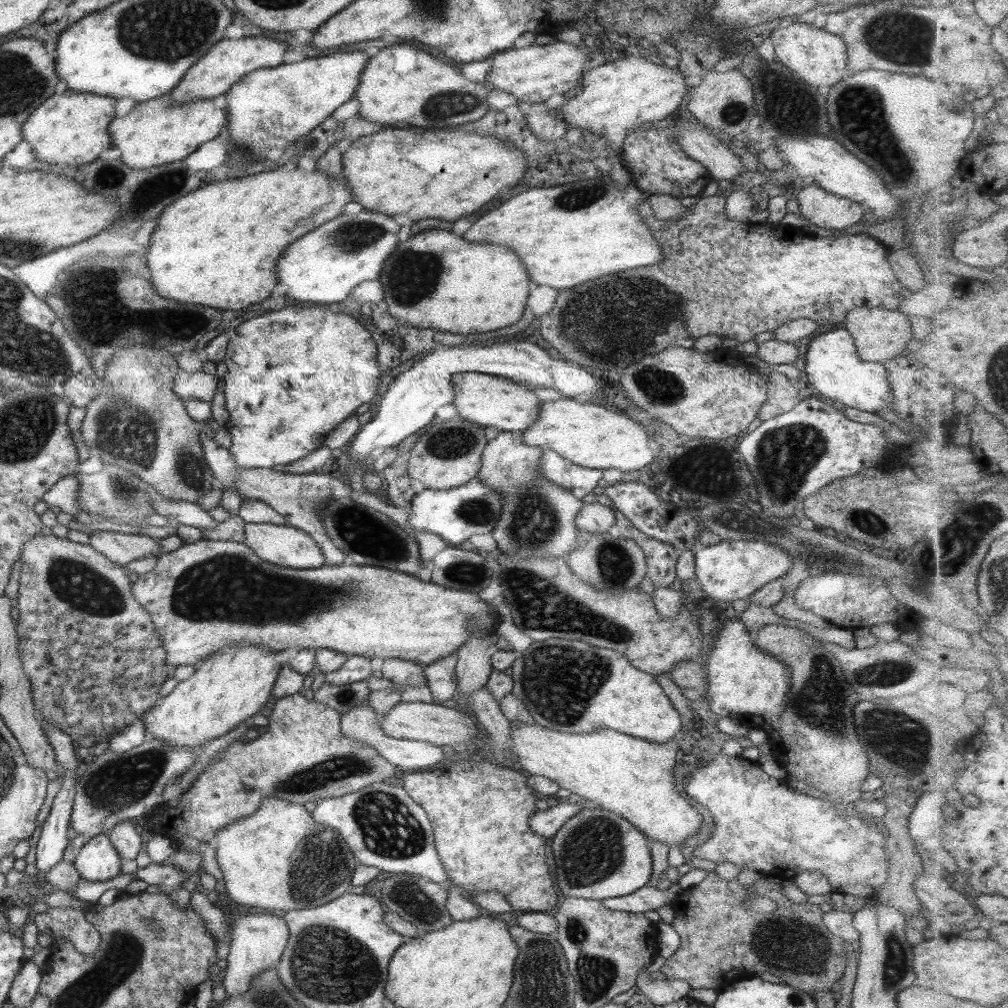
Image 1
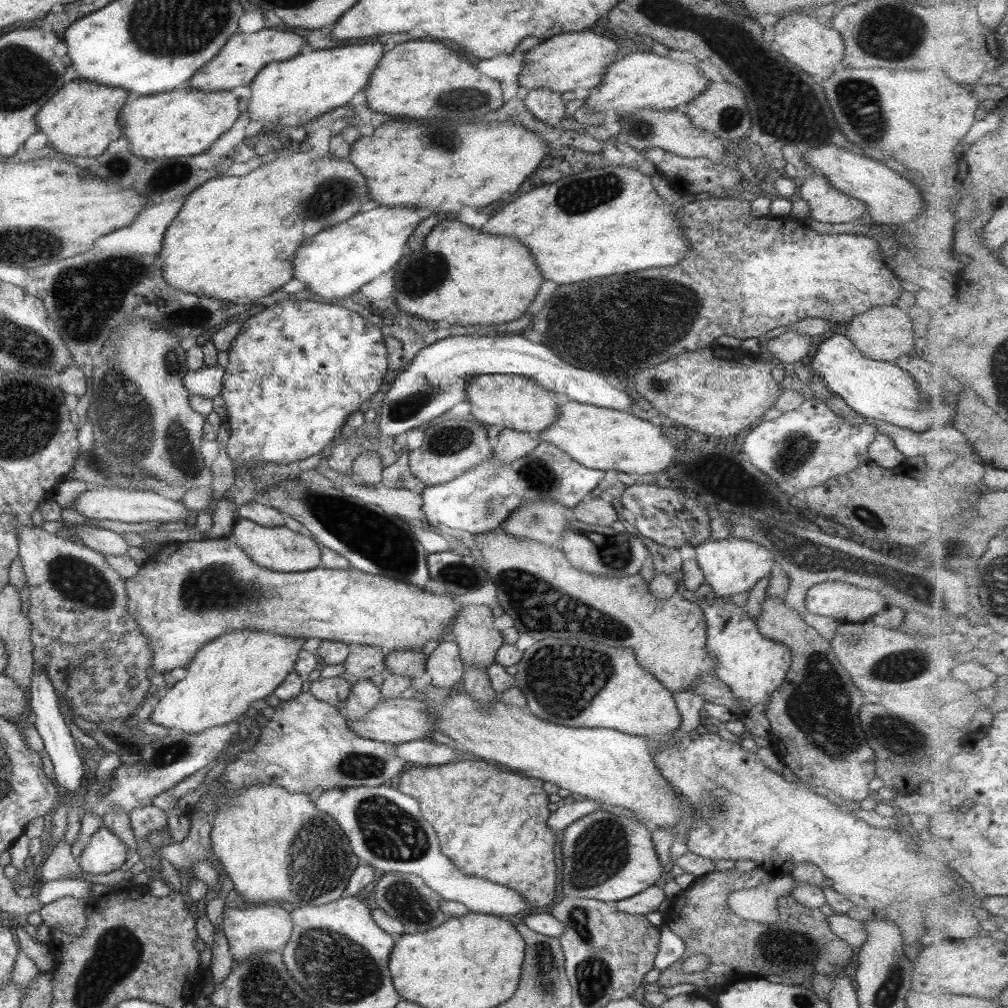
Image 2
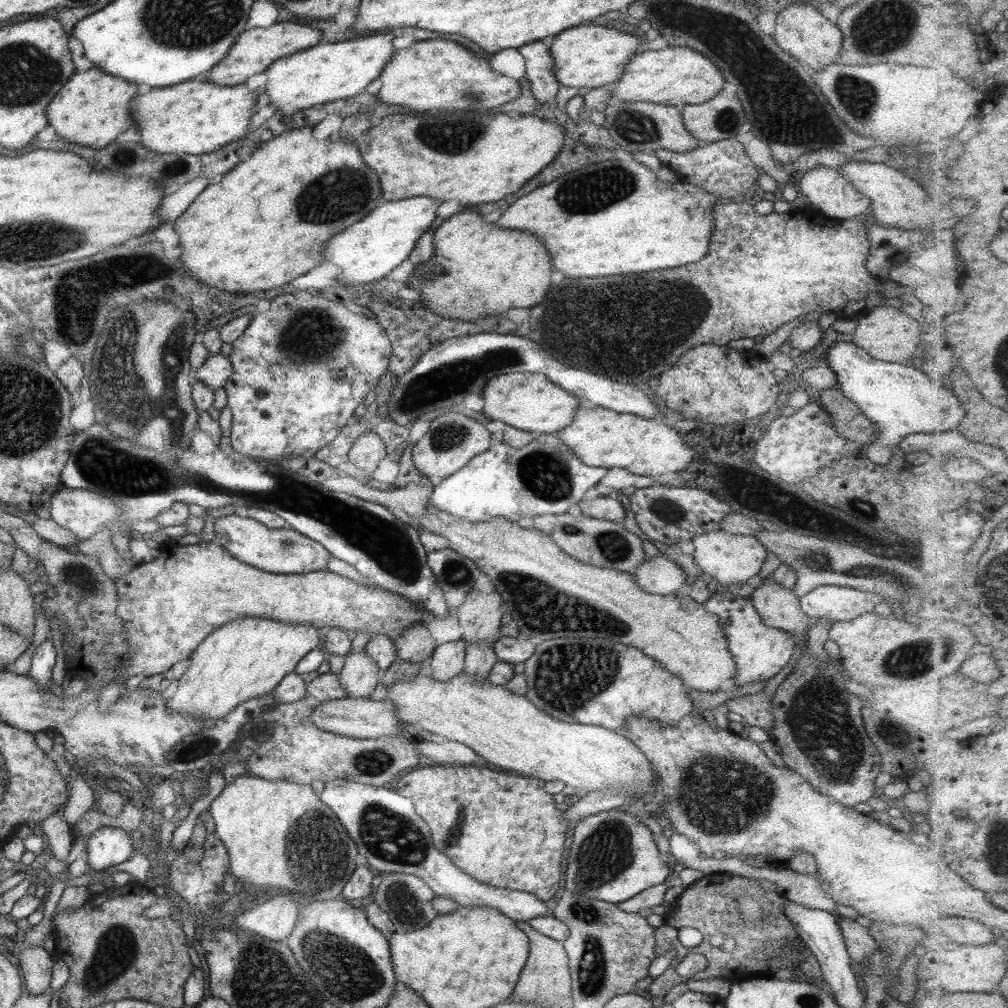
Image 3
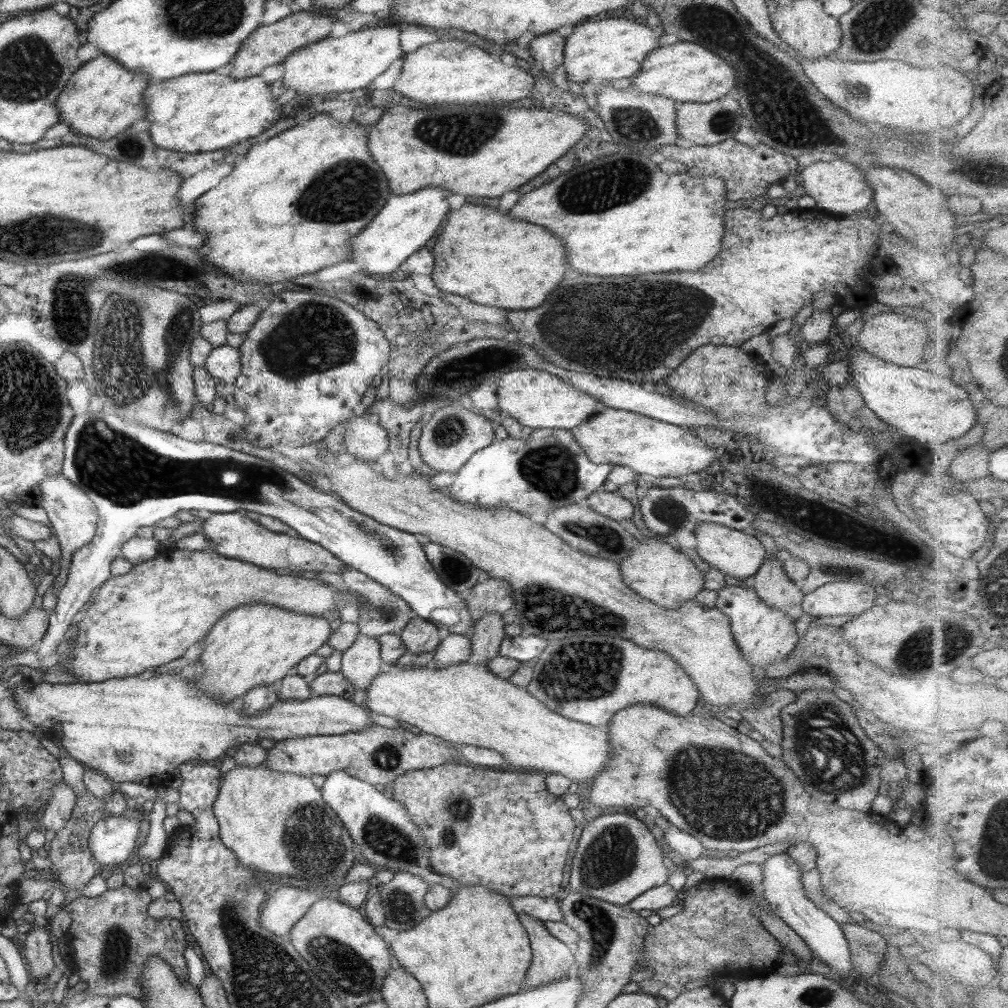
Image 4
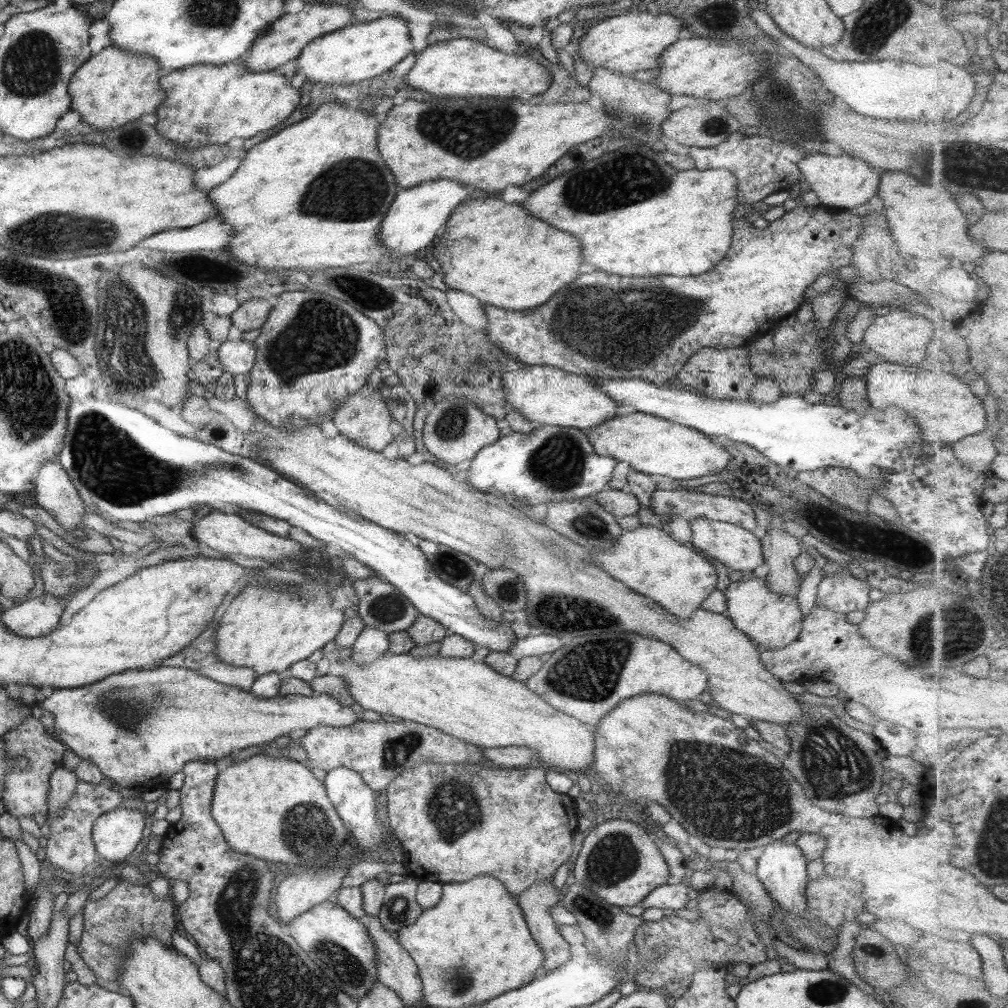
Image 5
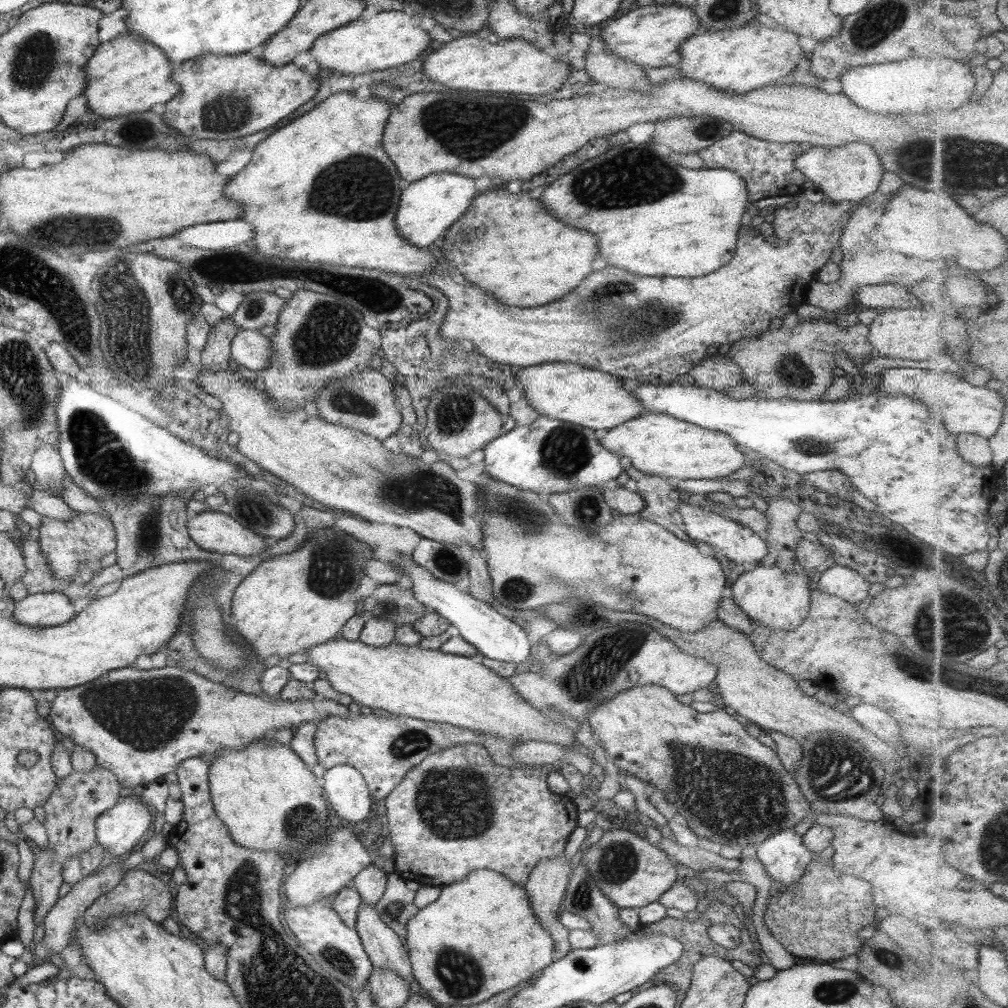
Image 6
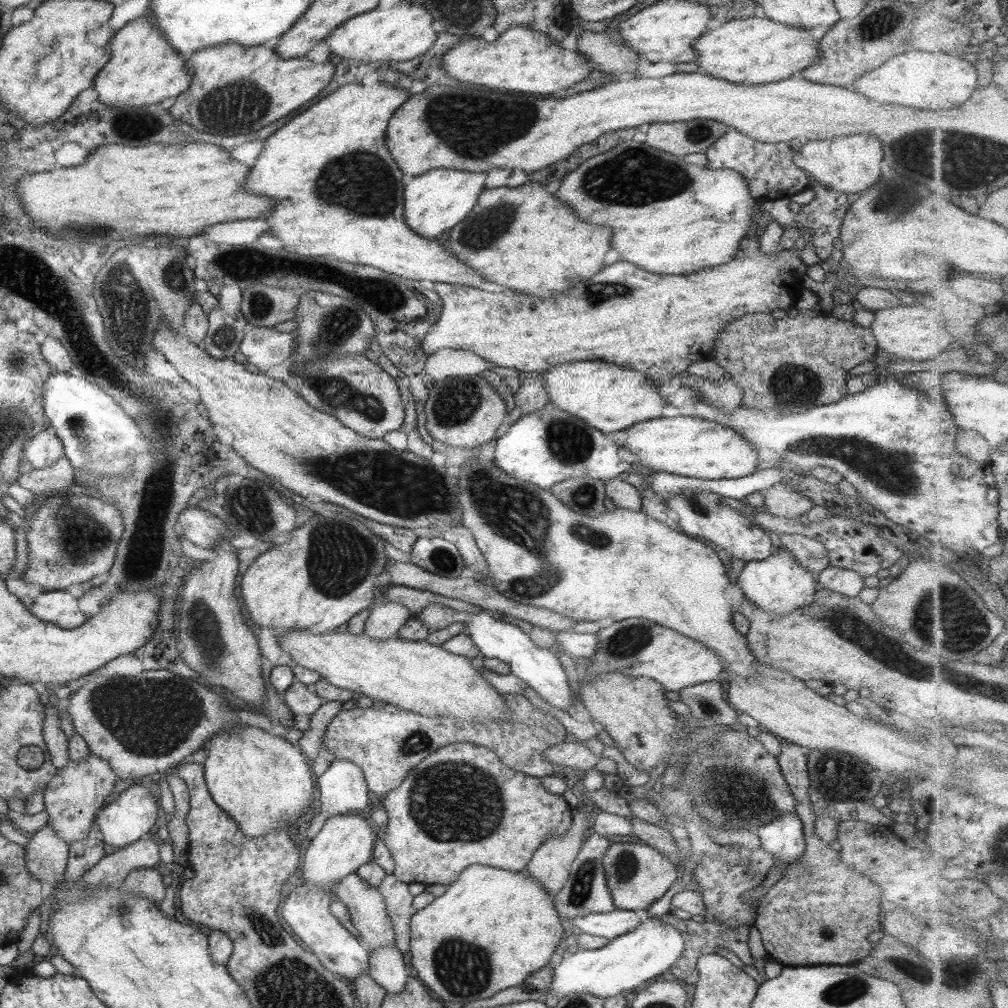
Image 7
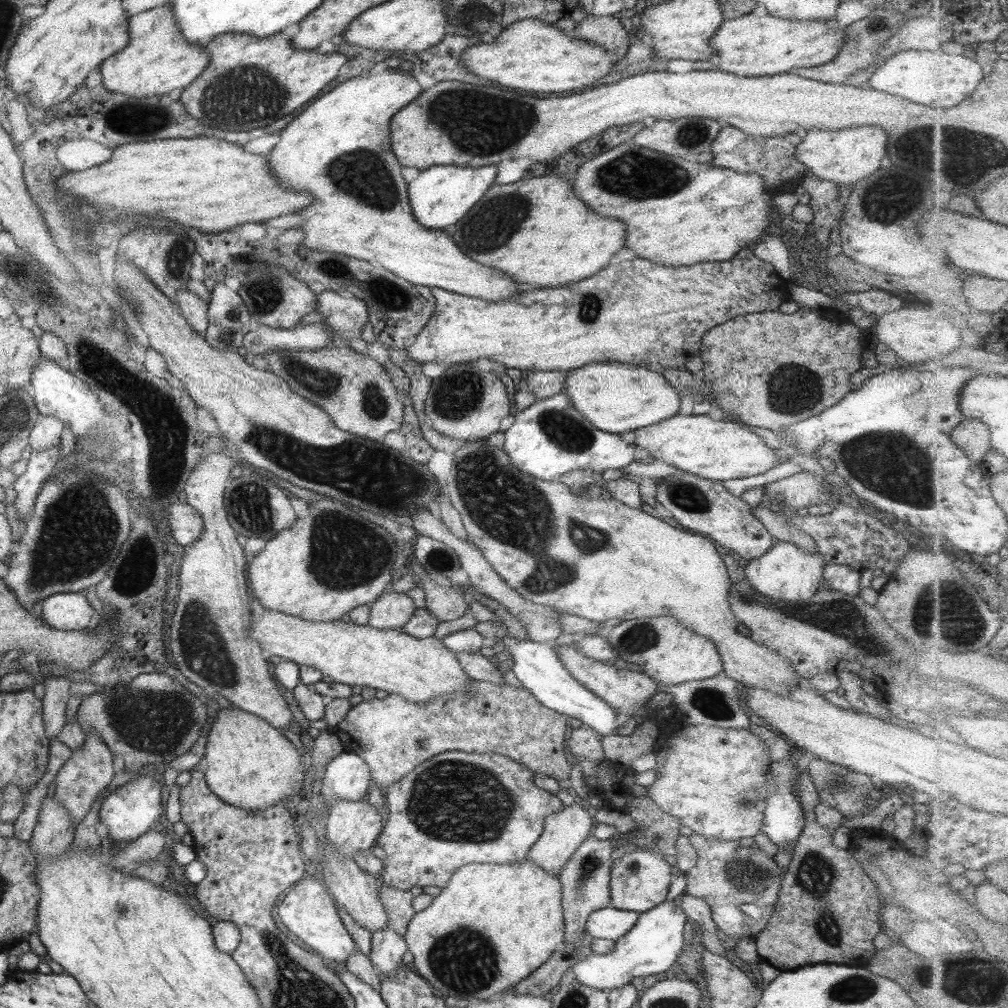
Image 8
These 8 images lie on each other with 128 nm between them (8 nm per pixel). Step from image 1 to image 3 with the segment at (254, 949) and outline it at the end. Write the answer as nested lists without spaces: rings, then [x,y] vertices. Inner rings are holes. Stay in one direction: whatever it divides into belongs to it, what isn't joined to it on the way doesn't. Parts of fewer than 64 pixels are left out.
[[[275,896],[239,914],[232,920],[232,924],[264,940],[285,942],[285,936],[289,936],[293,930],[299,908],[299,904],[287,896]]]

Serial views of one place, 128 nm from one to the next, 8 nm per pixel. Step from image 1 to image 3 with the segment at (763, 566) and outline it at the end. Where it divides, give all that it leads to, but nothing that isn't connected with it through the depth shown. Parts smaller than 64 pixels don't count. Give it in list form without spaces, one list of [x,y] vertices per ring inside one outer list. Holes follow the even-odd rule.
[[[721,530],[696,534],[691,544],[694,546],[693,559],[695,565],[707,579],[718,583],[721,589],[733,584],[744,584],[749,578],[761,570],[765,562],[766,550],[754,536],[741,534],[727,534]]]

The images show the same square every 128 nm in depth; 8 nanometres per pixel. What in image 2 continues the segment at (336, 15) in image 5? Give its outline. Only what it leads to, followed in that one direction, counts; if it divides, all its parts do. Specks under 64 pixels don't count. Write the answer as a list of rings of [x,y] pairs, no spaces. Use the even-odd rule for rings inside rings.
[[[261,28],[251,34],[233,33],[219,48],[216,55],[196,70],[186,82],[185,88],[201,92],[229,91],[235,86],[245,86],[270,62],[289,60],[298,54],[306,40],[293,32],[281,32],[272,28]]]

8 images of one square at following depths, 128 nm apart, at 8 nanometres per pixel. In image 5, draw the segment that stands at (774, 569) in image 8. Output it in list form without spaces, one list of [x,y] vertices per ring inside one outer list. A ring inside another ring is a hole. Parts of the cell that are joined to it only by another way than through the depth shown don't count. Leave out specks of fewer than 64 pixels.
[[[752,578],[730,582],[722,592],[725,597],[725,616],[734,627],[739,629],[749,640],[763,650],[765,648],[784,648],[802,629],[801,611],[797,608],[795,596],[785,596],[771,592],[765,584],[764,578]]]

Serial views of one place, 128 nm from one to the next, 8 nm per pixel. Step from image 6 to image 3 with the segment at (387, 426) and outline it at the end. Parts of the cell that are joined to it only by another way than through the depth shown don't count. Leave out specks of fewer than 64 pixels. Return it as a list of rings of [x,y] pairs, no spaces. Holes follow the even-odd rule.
[[[370,430],[358,436],[348,452],[348,462],[369,475],[368,478],[371,478],[371,473],[377,469],[384,457],[386,457],[386,452],[383,443]]]

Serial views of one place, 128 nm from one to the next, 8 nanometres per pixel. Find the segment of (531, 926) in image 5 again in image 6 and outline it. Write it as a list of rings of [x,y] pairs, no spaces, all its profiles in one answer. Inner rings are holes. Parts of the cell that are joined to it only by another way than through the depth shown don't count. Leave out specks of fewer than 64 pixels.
[[[552,856],[547,860],[539,860],[539,864],[529,873],[527,881],[522,889],[526,892],[531,912],[542,926],[542,929],[551,935],[553,951],[559,956],[567,955],[571,948],[568,942],[568,930],[558,921],[558,913],[561,910],[562,898],[570,876],[570,862],[563,856]]]

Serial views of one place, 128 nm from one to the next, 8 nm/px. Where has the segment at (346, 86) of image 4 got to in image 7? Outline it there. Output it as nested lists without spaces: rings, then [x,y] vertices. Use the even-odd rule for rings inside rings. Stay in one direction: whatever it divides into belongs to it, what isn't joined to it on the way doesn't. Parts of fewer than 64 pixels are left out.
[[[400,3],[388,9],[364,12],[348,18],[322,40],[330,55],[358,60],[363,64],[413,60],[436,41],[431,16],[413,4]]]

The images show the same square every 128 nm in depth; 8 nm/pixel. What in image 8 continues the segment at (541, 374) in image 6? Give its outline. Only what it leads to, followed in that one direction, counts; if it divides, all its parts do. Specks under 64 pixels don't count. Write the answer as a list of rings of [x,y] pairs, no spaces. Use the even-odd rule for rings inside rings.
[[[591,363],[567,371],[563,394],[581,416],[601,432],[621,432],[649,426],[671,418],[679,408],[678,394],[663,375],[622,363]]]

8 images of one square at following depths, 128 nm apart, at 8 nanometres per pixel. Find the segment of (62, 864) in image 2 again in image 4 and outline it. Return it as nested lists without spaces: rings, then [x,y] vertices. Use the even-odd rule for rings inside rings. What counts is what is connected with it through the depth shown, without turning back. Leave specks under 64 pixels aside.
[[[64,782],[52,788],[52,796],[47,800],[47,805],[41,817],[40,829],[51,830],[54,833],[65,827],[75,806],[76,796],[70,786]]]

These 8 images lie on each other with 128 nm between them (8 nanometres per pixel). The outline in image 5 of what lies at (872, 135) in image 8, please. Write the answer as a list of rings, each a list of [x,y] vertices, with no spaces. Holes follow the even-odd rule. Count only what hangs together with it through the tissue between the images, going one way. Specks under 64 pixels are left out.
[[[813,153],[799,160],[796,167],[801,174],[803,187],[815,192],[821,207],[857,211],[878,191],[879,175],[873,173],[870,163],[857,156],[837,155],[834,157],[830,154]]]

